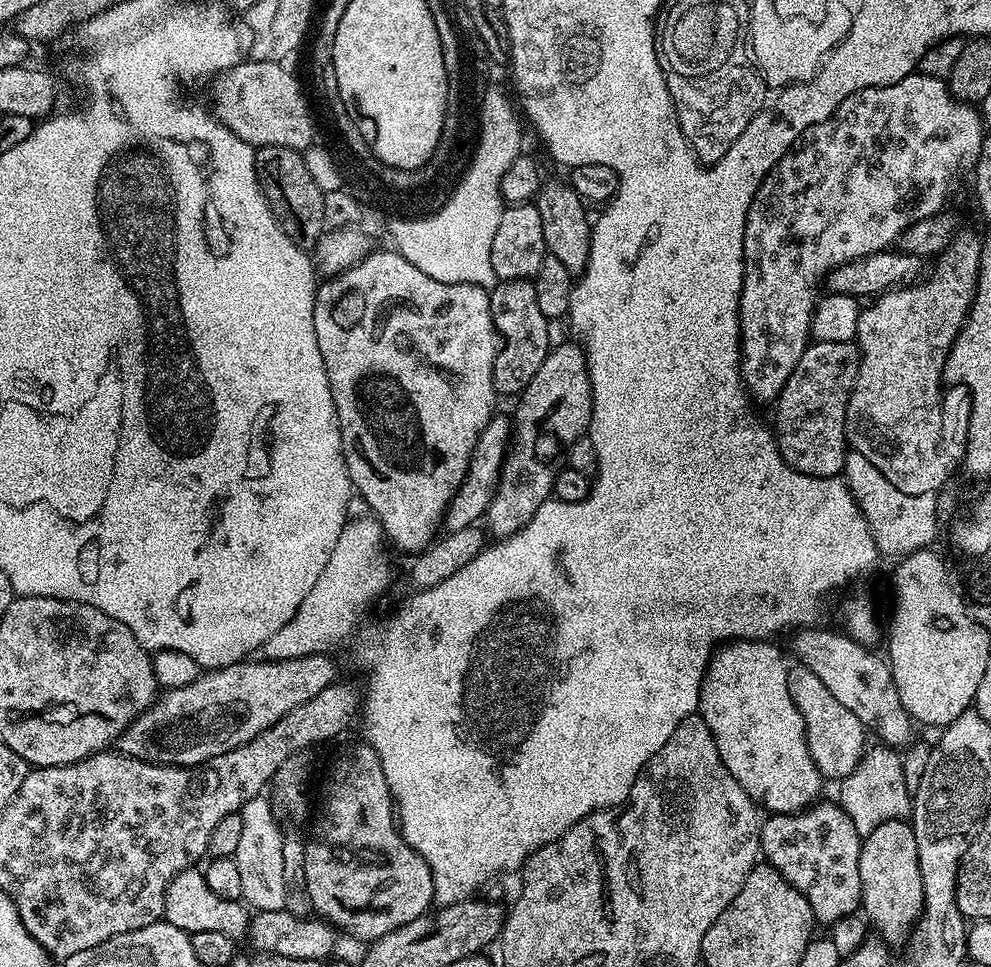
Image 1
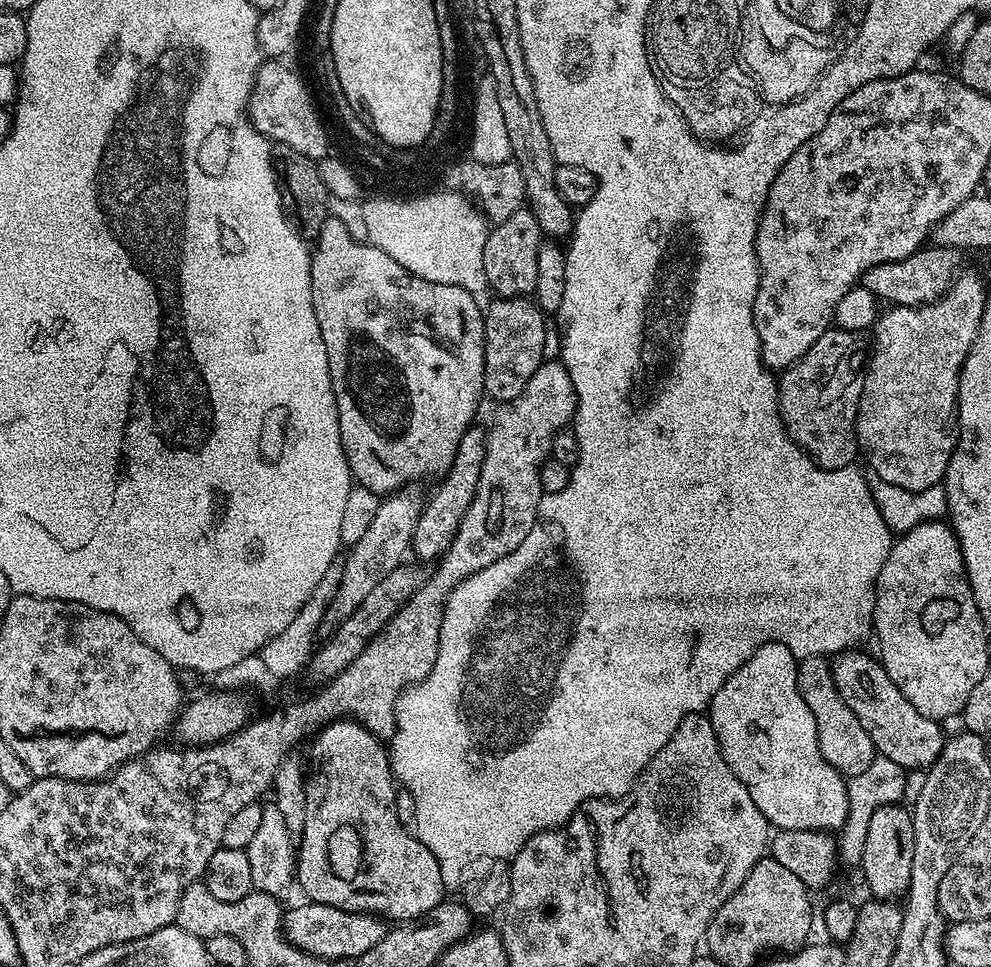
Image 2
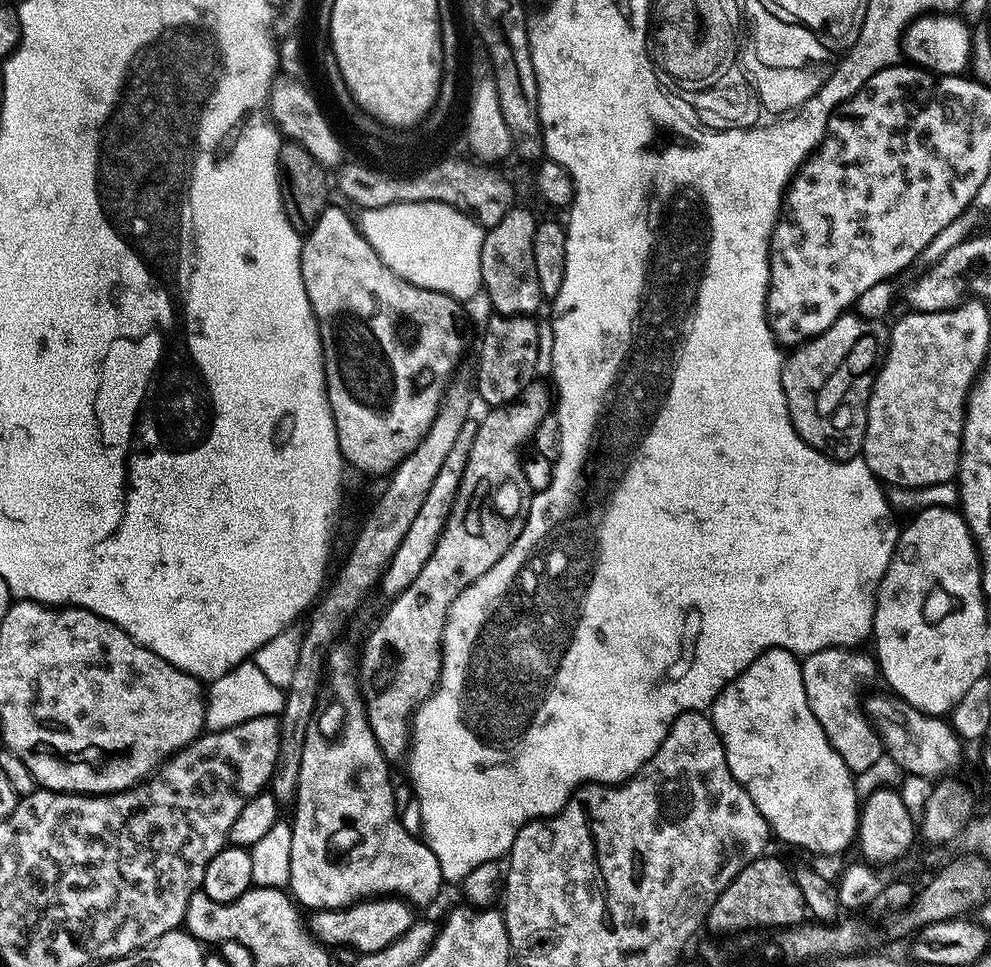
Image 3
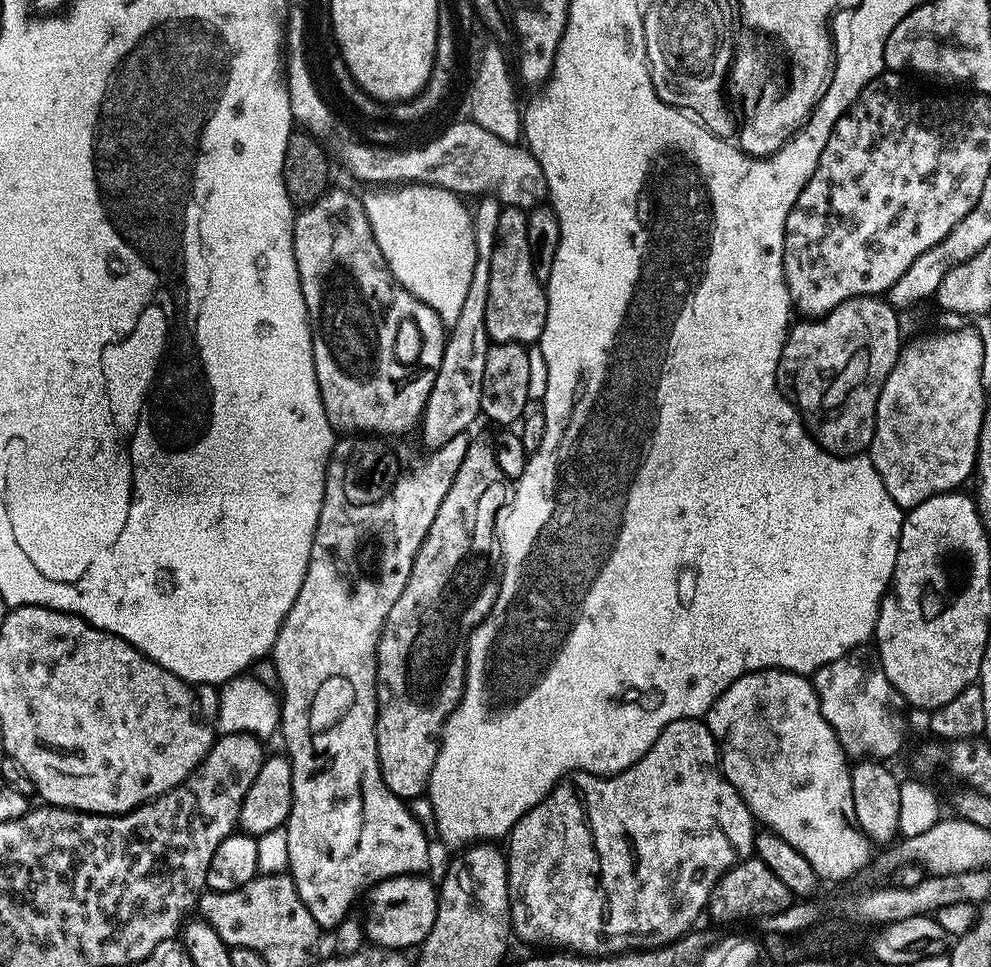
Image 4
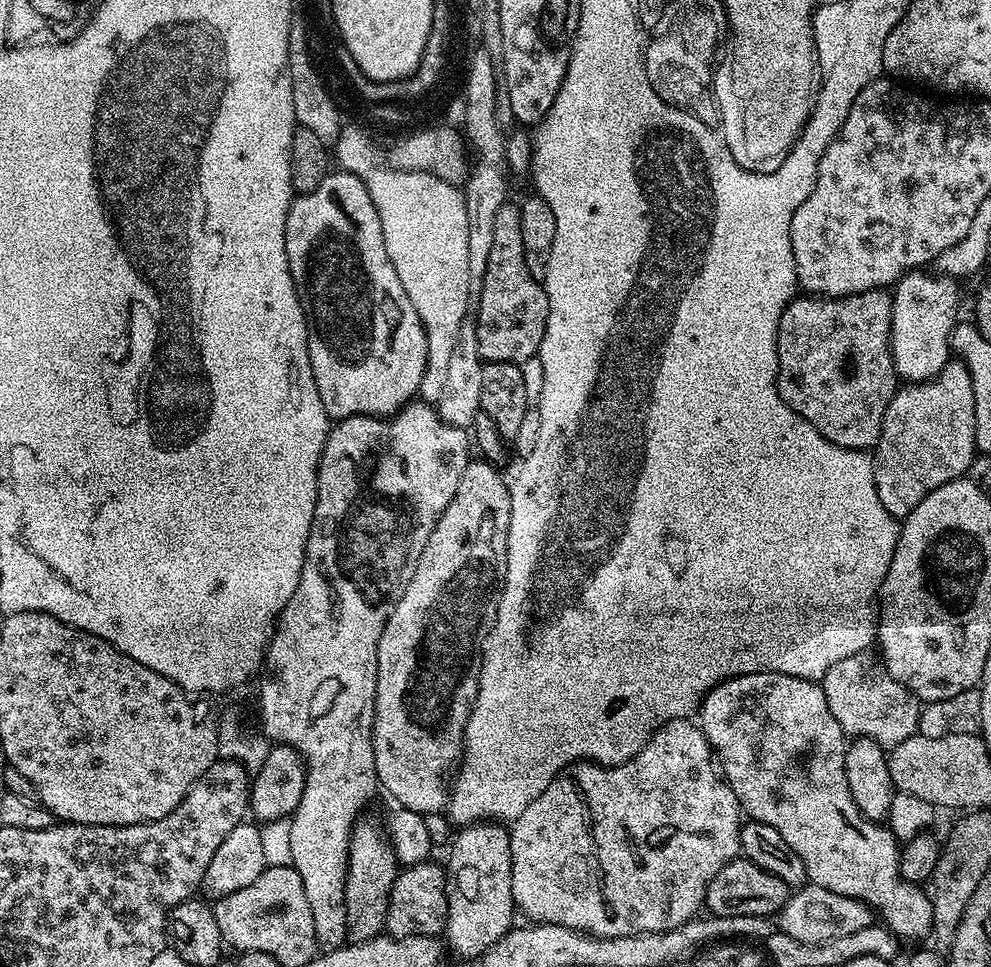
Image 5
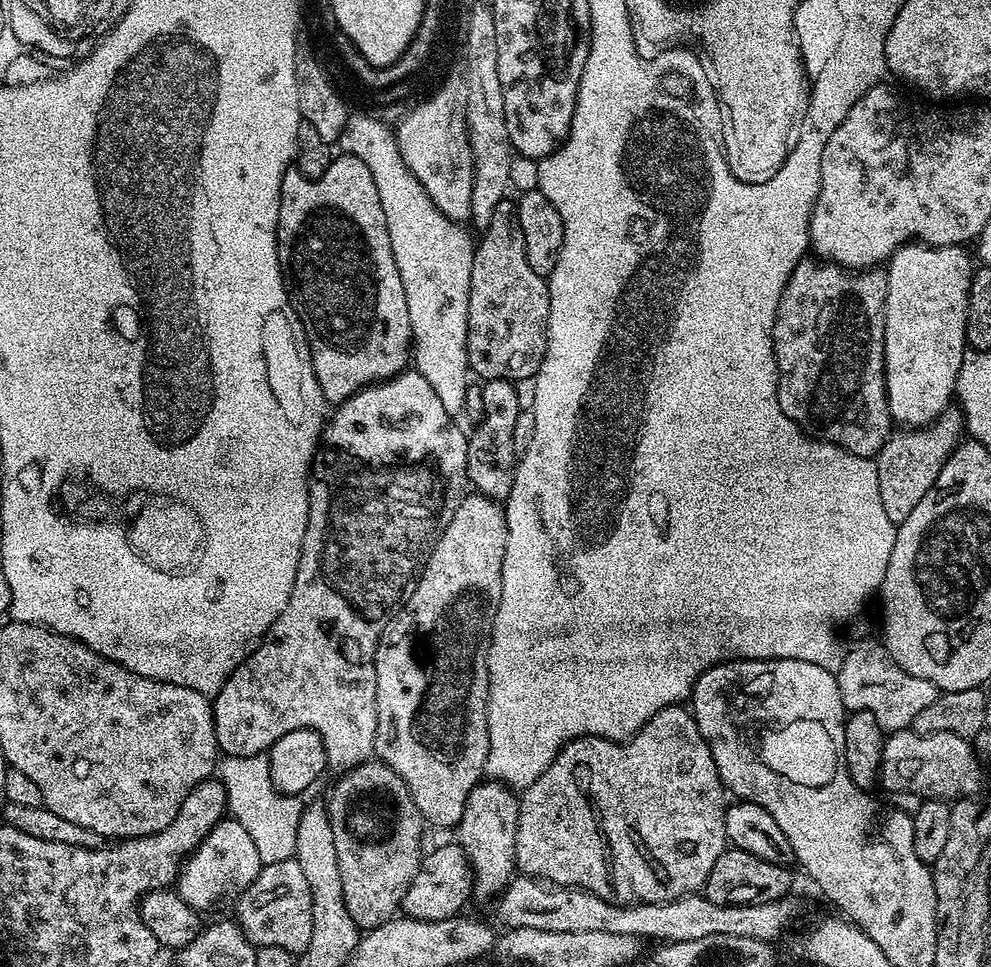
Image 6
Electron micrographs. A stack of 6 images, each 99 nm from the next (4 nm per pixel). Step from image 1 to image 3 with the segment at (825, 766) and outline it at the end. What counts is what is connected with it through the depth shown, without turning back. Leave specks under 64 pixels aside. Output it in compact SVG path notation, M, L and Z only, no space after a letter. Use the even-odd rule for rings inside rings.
M827 648L803 657L802 686L806 686L806 702L810 702L810 710L814 710L814 718L826 730L826 738L830 738L830 746L838 750L842 762L852 773L868 770L878 758L885 755L884 746L875 725L868 717L865 705L860 702L860 691L864 688L864 676L876 676L878 665L871 655L864 650L851 648Z

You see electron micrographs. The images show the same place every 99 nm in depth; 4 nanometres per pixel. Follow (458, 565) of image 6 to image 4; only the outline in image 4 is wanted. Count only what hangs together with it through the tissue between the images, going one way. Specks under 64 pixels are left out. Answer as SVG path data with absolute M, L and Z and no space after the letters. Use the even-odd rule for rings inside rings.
M469 439L466 458L462 458L462 466L458 466L458 474L454 474L454 482L450 482L450 490L446 490L446 498L442 498L442 506L438 506L438 514L434 514L434 522L430 522L430 530L414 558L406 590L398 594L398 602L394 602L384 623L376 651L376 745L386 786L405 802L427 793L444 721L464 697L465 632L468 620L477 619L475 610L468 608L464 600L479 590L480 583L488 576L492 559L495 556L497 559L496 521L509 499L510 484L504 481L495 450L484 440Z

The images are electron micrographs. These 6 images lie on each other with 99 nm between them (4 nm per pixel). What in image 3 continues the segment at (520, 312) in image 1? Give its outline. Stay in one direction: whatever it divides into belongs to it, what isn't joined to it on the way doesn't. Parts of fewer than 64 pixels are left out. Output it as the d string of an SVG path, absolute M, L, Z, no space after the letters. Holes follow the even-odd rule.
M489 315L488 325L484 328L484 337L480 340L480 357L476 360L474 372L474 392L477 397L485 400L485 405L499 406L511 404L526 391L529 384L537 379L536 367L540 364L540 332L536 329L532 316L501 316Z

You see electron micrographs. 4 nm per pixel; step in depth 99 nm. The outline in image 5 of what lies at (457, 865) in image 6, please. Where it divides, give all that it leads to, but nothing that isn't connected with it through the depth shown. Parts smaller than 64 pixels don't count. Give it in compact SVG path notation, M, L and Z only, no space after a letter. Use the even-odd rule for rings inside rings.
M421 862L407 865L397 871L396 881L390 890L390 902L386 910L384 927L387 935L402 936L435 936L444 931L448 917L448 878L443 867L433 862Z

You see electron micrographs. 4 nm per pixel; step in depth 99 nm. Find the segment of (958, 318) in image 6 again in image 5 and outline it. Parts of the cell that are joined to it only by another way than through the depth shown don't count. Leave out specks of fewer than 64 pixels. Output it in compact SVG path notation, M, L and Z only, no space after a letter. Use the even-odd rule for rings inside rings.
M909 270L896 281L892 292L892 361L901 381L930 380L939 376L948 363L950 345L957 331L956 311L960 308L960 292L956 284L953 277L942 276L932 270Z

